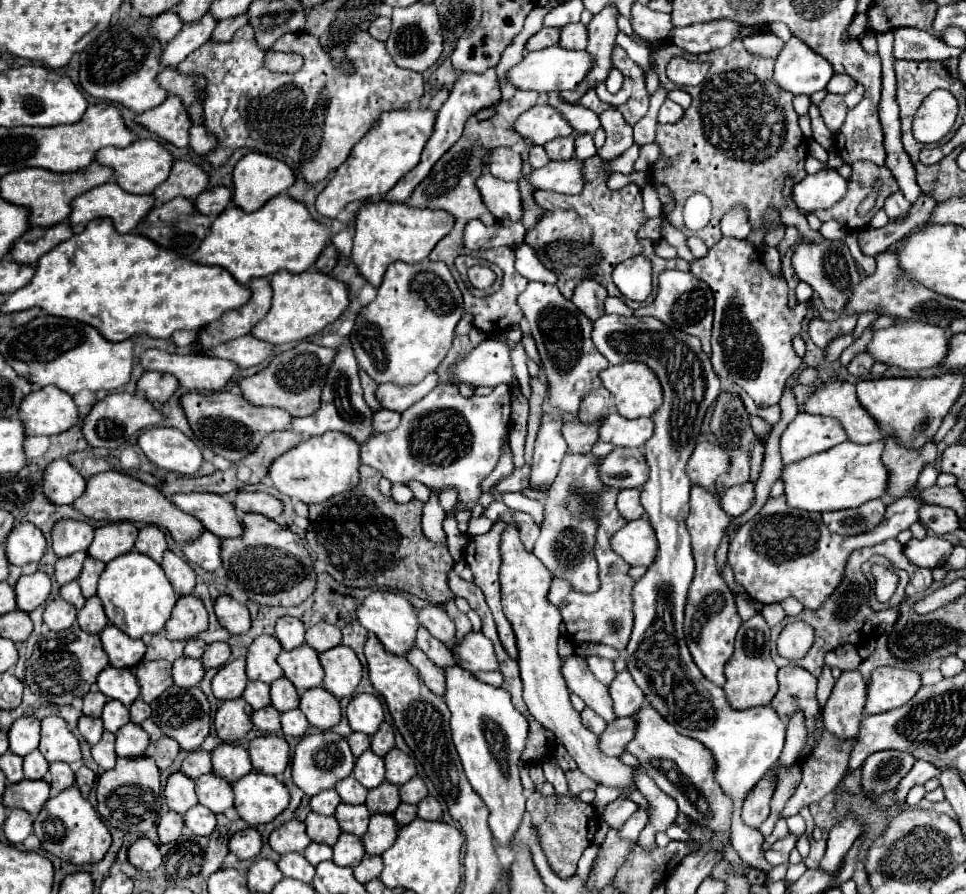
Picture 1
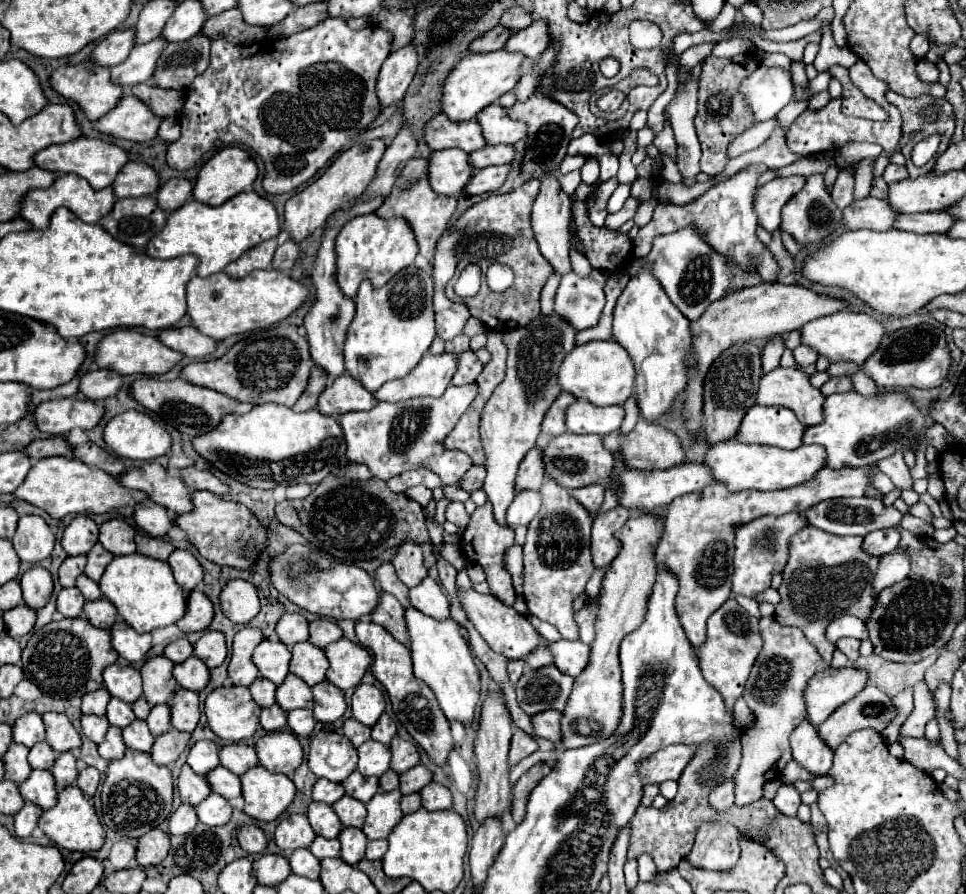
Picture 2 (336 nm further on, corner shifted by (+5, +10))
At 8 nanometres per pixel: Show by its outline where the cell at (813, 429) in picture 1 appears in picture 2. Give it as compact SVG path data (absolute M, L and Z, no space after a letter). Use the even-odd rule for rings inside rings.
M753 405L735 439L741 443L775 445L781 449L797 449L803 439L805 425L785 407L761 407Z

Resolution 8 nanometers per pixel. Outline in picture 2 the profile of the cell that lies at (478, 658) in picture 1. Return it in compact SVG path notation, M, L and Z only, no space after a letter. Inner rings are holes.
M425 577L417 587L411 587L409 599L413 607L417 607L425 615L431 615L433 619L443 621L449 617L449 601L431 577Z

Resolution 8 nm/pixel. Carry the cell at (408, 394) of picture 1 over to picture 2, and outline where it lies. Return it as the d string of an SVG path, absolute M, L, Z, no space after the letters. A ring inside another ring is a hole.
M341 375L333 379L317 401L317 409L323 415L331 415L331 417L339 417L349 411L369 411L373 405L377 405L373 393L369 393L351 375Z

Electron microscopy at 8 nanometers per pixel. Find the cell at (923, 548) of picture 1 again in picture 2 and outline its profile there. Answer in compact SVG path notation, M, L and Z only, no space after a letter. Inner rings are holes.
M885 529L885 531L871 531L869 535L863 537L865 543L865 553L873 555L873 557L883 557L889 551L895 551L899 545L901 535L893 529Z

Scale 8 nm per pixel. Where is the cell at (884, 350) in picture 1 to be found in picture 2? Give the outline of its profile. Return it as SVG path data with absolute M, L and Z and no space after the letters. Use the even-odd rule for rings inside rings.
M843 309L833 315L825 315L825 317L809 321L805 327L799 329L799 333L801 333L801 345L815 349L817 355L829 359L829 363L853 361L857 365L863 365L865 359L879 347L883 335L885 335L885 327L881 321L877 321L871 315L851 313L851 311Z

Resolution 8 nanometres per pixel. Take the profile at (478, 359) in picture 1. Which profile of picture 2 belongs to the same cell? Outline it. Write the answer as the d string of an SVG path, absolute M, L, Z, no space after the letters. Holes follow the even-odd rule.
M427 353L407 377L387 381L381 389L377 389L377 393L373 393L373 397L377 401L389 403L399 403L415 397L441 397L443 391L449 387L455 369L457 369L457 355Z

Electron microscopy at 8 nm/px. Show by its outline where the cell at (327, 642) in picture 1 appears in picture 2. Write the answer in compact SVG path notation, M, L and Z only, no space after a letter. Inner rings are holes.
M317 619L309 625L309 641L321 649L325 649L329 643L333 641L339 641L343 637L343 631L333 623L333 621L327 621L327 619Z

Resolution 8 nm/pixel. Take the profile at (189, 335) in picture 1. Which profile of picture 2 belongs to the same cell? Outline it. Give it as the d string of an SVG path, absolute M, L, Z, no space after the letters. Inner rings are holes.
M243 191L241 195L235 195L219 207L207 207L191 199L189 203L169 213L165 227L151 239L145 253L153 259L175 259L181 255L195 255L199 259L197 275L209 277L213 273L223 271L225 265L241 257L257 243L277 237L279 231L281 225L277 221L275 207L267 199L259 197L255 191Z

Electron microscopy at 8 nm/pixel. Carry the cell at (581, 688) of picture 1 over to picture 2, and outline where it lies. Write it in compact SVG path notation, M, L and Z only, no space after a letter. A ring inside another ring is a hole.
M457 587L457 597L459 603L467 615L467 619L475 625L475 629L481 633L481 637L487 641L487 645L505 655L507 659L525 659L537 645L549 645L549 641L545 641L541 635L537 635L537 631L533 629L533 625L529 623L529 619L521 613L517 613L513 607L505 607L499 599L493 599L493 595L481 595L475 589L459 589Z

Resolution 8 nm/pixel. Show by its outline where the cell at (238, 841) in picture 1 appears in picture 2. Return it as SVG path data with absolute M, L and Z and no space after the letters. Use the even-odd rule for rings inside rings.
M243 825L237 835L237 843L247 853L263 853L267 847L267 835L257 825Z

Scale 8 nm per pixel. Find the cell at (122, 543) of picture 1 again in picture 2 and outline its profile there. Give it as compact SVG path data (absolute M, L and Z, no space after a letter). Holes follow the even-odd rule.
M111 519L99 527L99 543L113 555L129 555L135 551L135 529L121 521Z

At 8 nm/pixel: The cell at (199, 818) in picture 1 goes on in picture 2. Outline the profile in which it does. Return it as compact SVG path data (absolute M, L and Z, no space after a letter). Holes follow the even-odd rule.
M211 793L203 803L197 805L199 821L209 827L225 825L231 819L231 813L233 813L233 809L231 809L229 801L217 793Z

